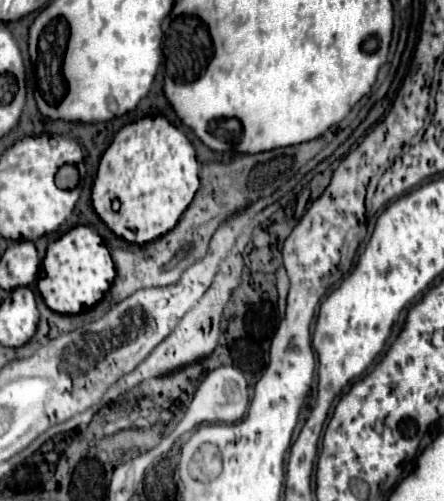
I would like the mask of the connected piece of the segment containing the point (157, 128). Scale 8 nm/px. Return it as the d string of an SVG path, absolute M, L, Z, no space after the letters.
M145 116L123 126L111 146L105 150L99 172L93 184L93 208L99 218L123 240L131 244L147 244L169 232L185 208L191 204L200 185L199 163L195 148L187 140L187 136L167 122L163 116Z

